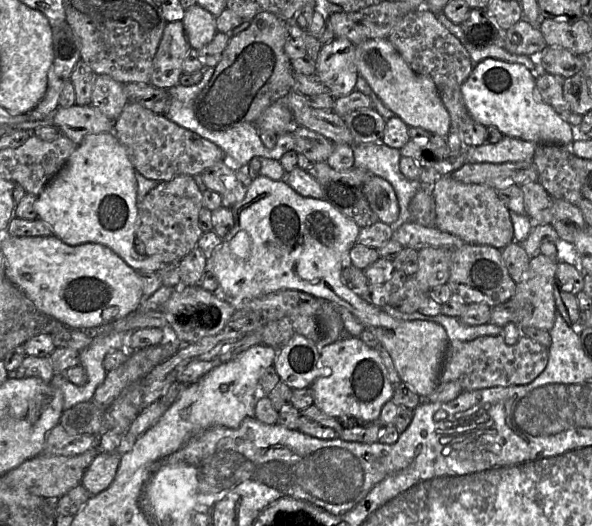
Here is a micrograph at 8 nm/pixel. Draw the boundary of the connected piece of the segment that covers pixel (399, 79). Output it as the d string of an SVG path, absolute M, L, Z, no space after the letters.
M367 39L356 46L355 61L358 73L396 116L408 126L421 127L446 137L451 119L437 87L428 75L415 73L387 39Z

